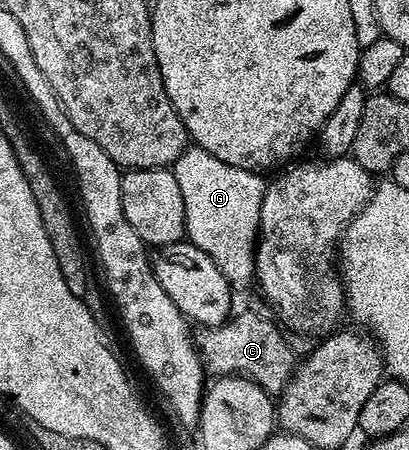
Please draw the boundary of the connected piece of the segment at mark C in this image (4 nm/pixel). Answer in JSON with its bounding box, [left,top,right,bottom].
[195,312,295,394]

